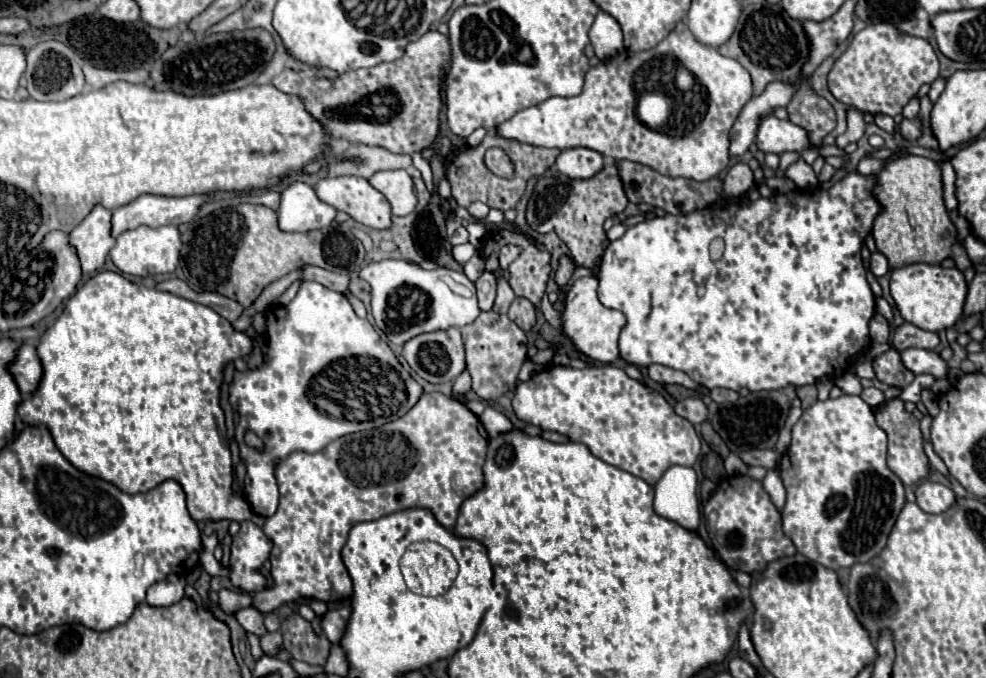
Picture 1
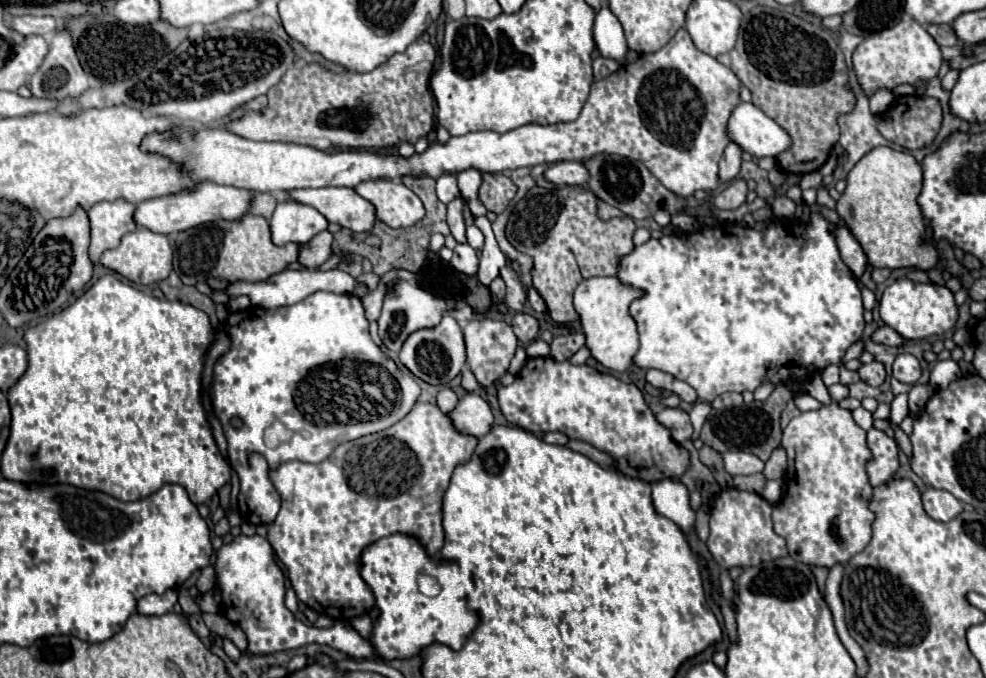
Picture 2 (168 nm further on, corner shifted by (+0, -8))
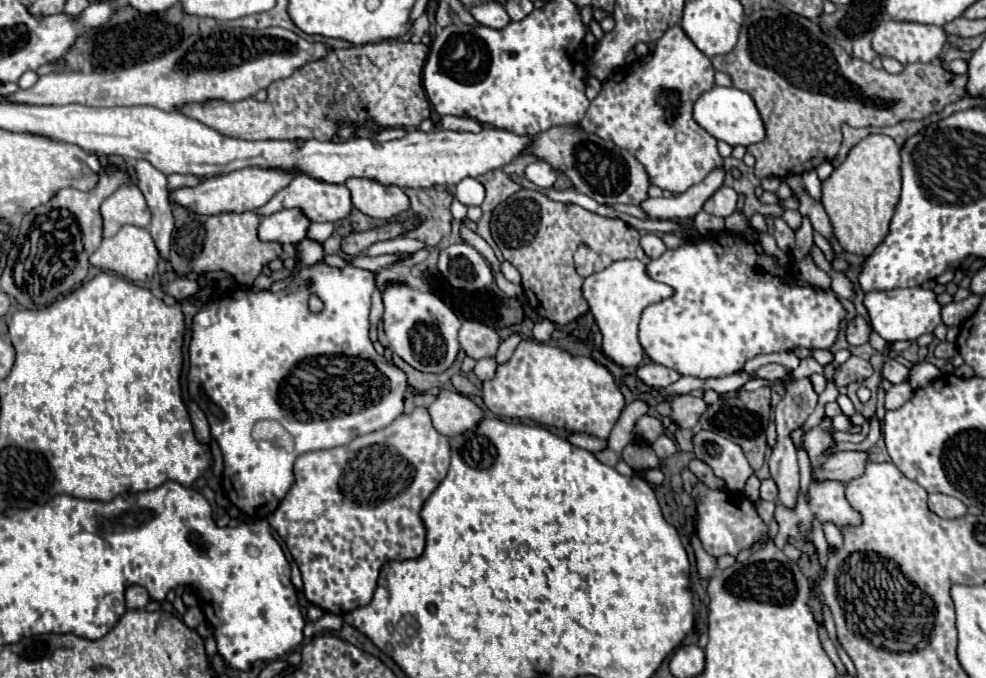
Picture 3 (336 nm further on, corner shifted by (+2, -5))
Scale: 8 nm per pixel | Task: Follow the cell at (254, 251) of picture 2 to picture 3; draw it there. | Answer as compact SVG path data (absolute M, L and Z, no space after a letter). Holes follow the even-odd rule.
M253 211L219 213L219 215L199 215L199 213L181 215L175 219L169 263L177 275L185 275L189 271L193 273L225 271L231 273L239 285L251 287L261 269L271 259L277 259L281 253L279 243L259 241L257 227L259 227L259 215Z

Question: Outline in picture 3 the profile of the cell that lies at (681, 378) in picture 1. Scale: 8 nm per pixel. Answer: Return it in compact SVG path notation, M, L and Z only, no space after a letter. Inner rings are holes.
M647 363L647 365L641 365L637 367L637 377L649 385L649 387L667 387L671 383L675 383L681 375L669 367L663 367L659 363Z

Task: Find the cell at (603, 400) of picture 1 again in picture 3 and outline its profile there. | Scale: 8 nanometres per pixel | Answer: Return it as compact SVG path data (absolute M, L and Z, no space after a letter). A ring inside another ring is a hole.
M523 339L513 357L497 365L495 377L483 381L483 403L499 417L531 419L541 425L587 433L607 439L617 423L625 399L611 373L589 357L571 357L559 347Z

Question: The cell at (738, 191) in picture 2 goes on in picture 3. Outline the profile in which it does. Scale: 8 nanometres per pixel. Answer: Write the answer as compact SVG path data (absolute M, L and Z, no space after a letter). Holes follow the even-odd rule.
M719 187L703 205L703 211L717 215L717 217L729 217L735 211L737 205L737 193L731 187Z

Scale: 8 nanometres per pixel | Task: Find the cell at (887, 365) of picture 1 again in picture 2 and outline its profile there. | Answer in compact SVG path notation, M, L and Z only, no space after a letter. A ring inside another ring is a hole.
M877 360L871 362L871 364L863 364L863 366L859 368L859 376L861 376L861 380L863 380L865 384L879 388L879 386L883 386L883 382L885 382L885 378L887 378L885 364L881 364L881 362L877 362Z

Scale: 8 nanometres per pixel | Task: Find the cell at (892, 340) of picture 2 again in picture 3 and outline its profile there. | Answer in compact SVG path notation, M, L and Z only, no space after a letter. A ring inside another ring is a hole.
M853 317L851 321L847 321L847 327L845 327L845 337L851 345L863 345L867 343L869 339L869 333L871 333L871 325L863 319L863 317Z

